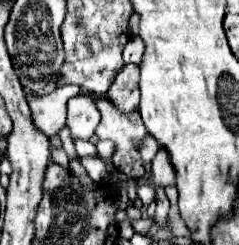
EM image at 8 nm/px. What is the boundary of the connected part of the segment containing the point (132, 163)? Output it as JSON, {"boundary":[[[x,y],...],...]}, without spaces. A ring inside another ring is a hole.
{"boundary":[[[100,98],[96,108],[102,114],[96,136],[110,139],[116,147],[112,157],[113,165],[128,178],[142,178],[144,168],[136,142],[142,140],[148,132],[146,126],[142,126],[140,114],[122,114],[120,110],[114,110],[106,98]]]}

